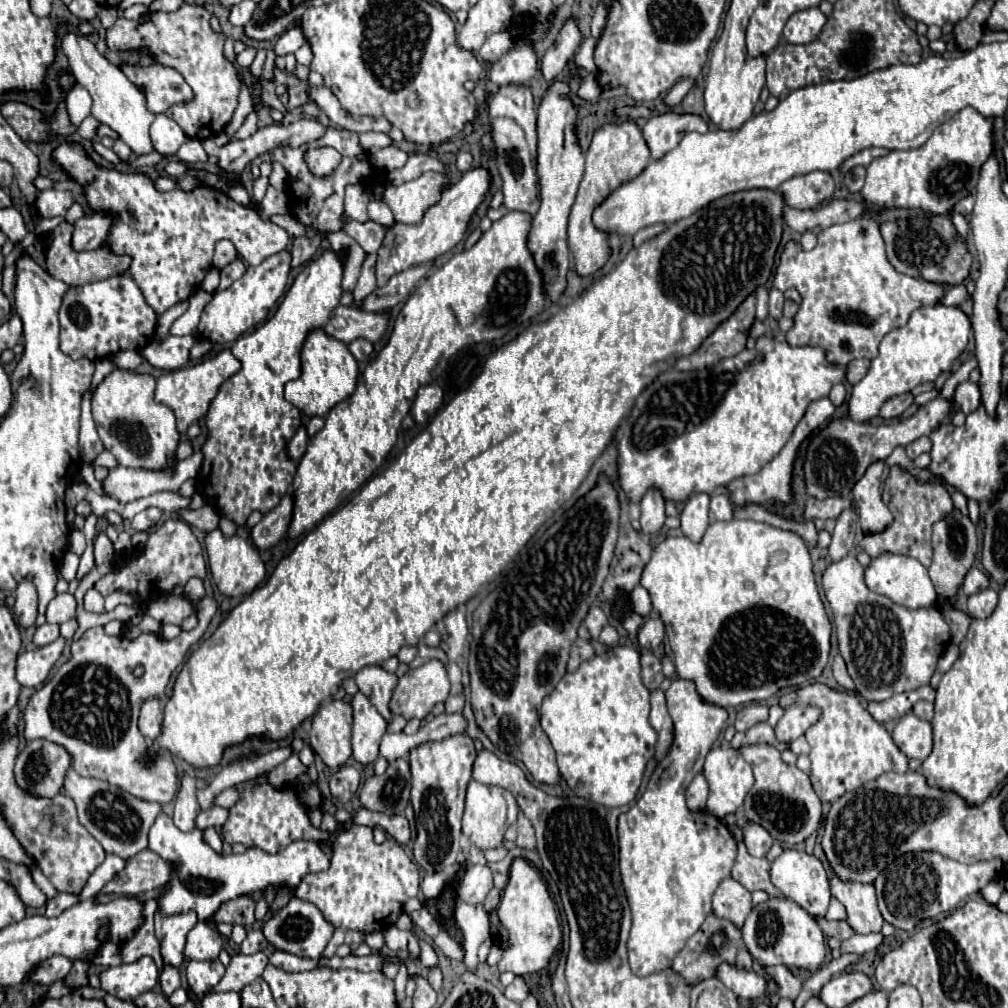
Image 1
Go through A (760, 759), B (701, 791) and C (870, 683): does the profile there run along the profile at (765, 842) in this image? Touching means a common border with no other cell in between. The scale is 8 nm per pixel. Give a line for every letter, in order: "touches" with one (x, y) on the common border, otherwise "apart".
A: touches (762, 826)
B: apart
C: apart

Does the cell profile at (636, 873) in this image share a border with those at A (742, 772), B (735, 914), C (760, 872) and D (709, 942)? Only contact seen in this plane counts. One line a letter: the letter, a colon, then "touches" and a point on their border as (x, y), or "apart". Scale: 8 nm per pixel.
A: touches (705, 758)
B: touches (715, 890)
C: touches (734, 859)
D: touches (690, 937)

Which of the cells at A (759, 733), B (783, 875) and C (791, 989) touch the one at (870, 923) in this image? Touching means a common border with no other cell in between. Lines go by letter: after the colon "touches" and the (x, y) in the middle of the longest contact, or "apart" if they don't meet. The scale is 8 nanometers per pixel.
A: apart
B: touches (828, 887)
C: apart

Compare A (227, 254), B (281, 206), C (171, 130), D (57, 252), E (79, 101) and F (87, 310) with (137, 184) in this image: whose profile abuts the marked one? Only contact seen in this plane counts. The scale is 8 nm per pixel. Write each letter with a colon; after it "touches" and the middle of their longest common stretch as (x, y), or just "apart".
A: touches (231, 242)
B: touches (261, 216)
C: apart
D: touches (119, 255)
E: apart
F: touches (142, 294)

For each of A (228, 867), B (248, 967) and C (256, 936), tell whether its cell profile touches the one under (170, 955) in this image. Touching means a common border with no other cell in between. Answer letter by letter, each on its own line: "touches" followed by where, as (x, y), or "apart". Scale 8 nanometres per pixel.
A: touches (179, 913)
B: apart
C: apart

